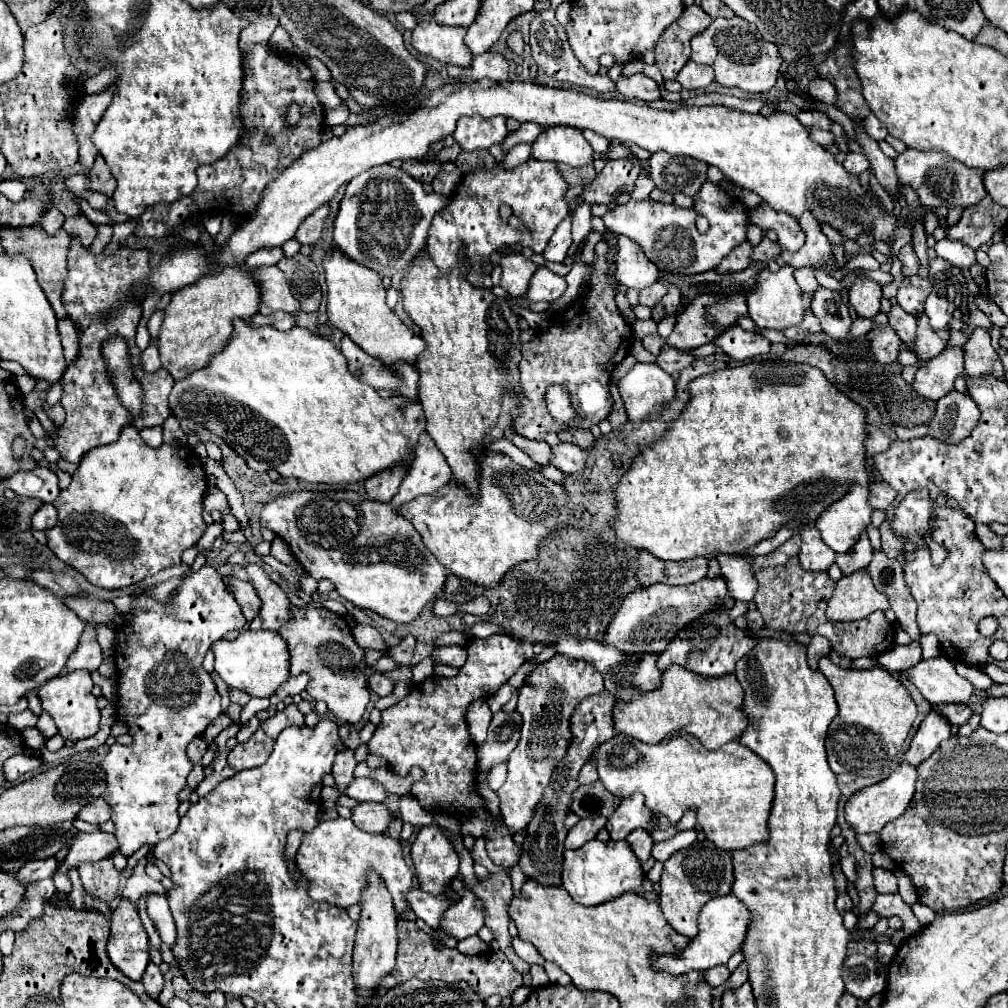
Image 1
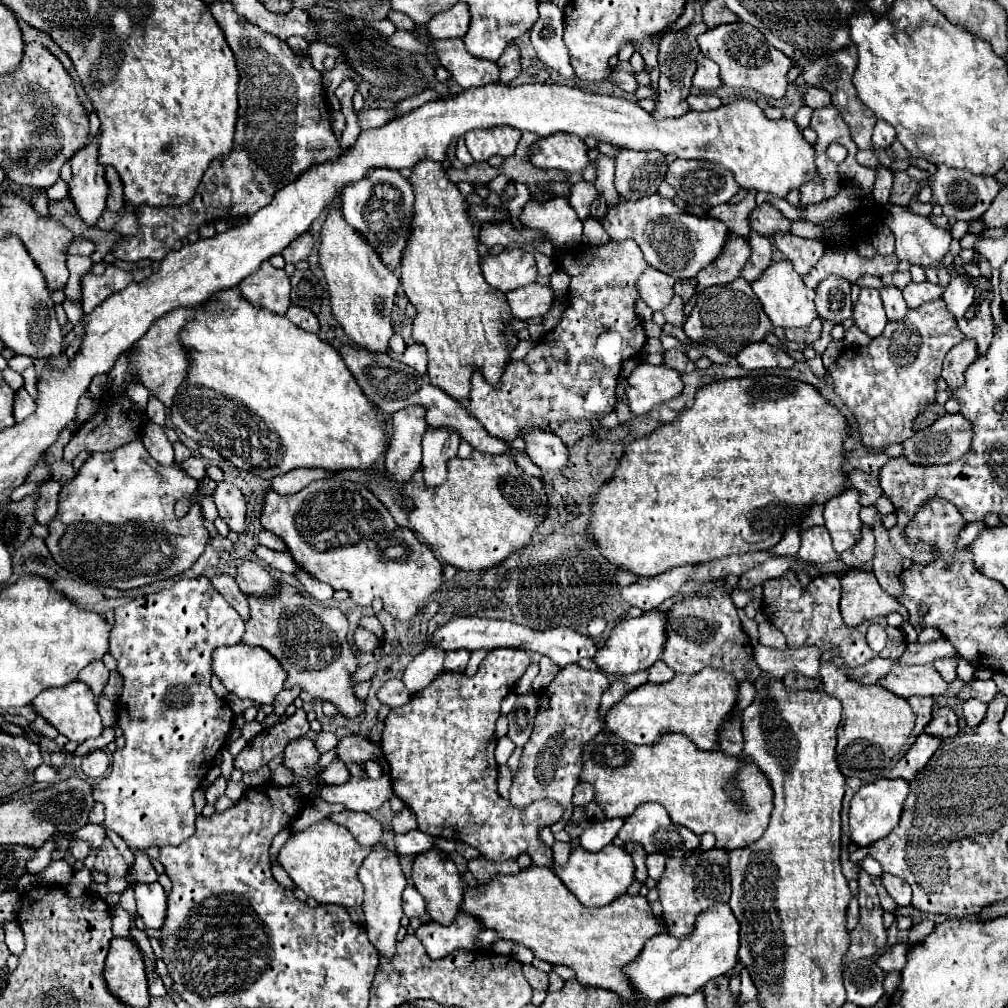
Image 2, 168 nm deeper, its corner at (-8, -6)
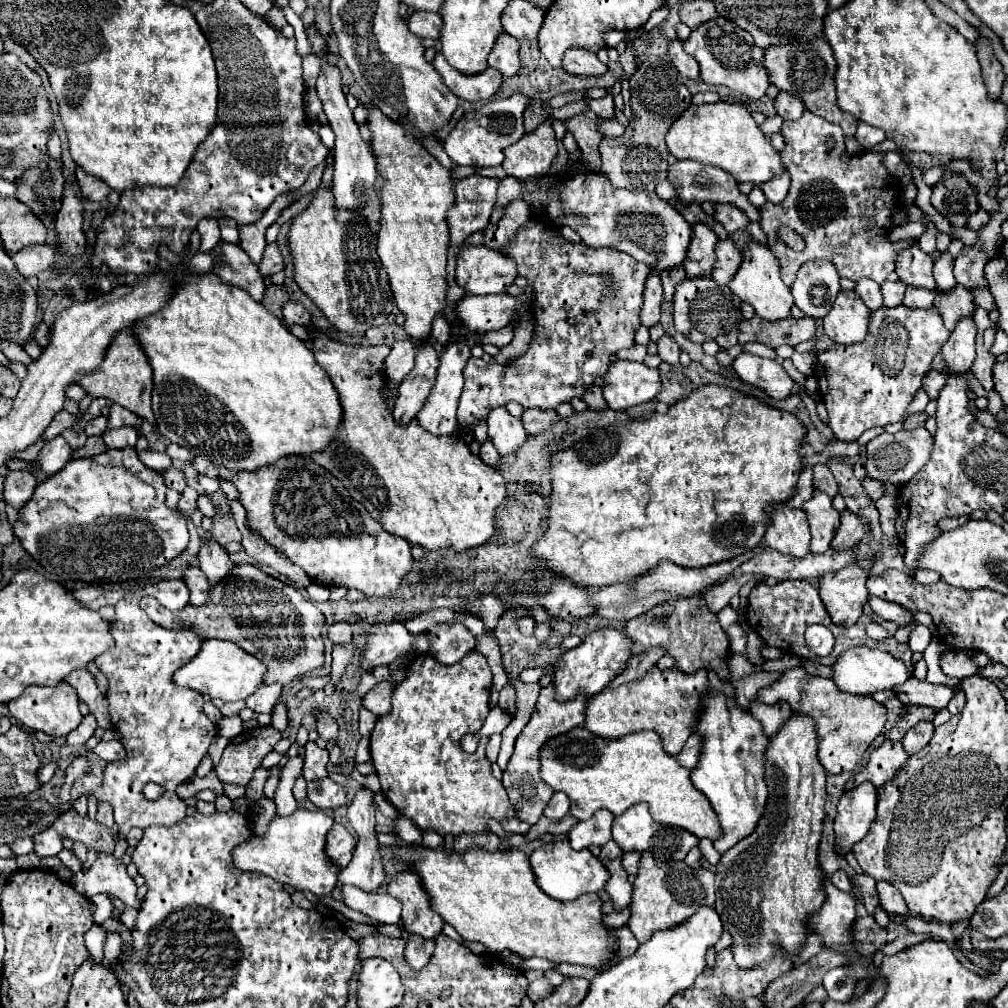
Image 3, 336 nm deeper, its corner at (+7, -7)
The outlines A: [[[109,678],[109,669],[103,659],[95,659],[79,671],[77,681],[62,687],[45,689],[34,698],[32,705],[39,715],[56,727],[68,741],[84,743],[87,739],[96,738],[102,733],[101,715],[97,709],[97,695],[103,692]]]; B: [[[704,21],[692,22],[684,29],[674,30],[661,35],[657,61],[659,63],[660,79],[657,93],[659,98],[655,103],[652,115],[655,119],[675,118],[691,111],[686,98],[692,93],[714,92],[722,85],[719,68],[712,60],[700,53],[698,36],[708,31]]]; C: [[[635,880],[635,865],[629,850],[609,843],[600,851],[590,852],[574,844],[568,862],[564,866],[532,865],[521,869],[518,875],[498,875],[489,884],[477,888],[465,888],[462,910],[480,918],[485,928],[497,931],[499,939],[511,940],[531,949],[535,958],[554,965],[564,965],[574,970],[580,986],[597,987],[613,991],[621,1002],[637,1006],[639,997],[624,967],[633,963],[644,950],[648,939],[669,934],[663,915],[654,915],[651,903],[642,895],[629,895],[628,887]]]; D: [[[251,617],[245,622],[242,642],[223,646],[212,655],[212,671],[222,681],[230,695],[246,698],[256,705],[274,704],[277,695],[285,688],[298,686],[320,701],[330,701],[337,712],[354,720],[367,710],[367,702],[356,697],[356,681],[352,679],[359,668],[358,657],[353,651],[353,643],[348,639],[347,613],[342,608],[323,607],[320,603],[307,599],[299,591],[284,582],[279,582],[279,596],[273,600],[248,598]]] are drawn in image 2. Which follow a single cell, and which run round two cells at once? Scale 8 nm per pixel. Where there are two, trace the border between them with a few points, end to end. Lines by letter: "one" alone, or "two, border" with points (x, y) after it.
A: two, border (77, 680), (85, 682), (96, 696)
B: two, border (699, 52), (694, 60), (696, 68), (690, 81), (690, 90), (692, 92)
C: two, border (552, 868), (559, 880), (583, 906), (603, 906), (626, 893)
D: two, border (242, 642), (261, 646), (276, 659), (287, 674), (284, 683), (285, 687)

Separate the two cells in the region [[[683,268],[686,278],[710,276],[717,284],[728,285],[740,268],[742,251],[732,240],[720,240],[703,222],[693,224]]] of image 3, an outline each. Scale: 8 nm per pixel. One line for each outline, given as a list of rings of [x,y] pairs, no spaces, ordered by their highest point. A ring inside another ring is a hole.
[[[703,222],[693,224],[690,244],[687,249],[683,268],[686,278],[710,276],[715,260],[715,247],[718,236]]]
[[[718,239],[715,247],[715,257],[710,278],[715,280],[717,284],[728,285],[740,268],[742,251],[736,247],[732,240]]]

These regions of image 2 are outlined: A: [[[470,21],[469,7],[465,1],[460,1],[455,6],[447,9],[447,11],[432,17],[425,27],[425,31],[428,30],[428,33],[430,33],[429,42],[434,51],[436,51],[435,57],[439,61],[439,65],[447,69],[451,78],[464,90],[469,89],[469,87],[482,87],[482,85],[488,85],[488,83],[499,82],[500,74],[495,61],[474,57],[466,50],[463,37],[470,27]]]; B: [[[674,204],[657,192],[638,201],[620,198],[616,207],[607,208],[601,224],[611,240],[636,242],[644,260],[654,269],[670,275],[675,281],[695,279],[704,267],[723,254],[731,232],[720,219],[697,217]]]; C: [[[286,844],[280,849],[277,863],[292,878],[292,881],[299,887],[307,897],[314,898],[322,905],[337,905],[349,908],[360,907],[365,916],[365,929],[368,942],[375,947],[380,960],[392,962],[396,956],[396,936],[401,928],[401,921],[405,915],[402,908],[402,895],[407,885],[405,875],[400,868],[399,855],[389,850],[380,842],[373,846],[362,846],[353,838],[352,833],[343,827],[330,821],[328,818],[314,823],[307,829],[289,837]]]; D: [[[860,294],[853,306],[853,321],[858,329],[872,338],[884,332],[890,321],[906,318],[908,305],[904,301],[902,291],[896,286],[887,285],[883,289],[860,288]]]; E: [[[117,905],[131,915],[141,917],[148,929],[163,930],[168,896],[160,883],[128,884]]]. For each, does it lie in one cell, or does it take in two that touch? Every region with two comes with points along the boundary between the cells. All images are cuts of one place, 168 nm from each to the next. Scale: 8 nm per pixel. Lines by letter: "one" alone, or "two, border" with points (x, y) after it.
A: two, border (462, 38), (458, 36), (430, 39)
B: one
C: two, border (373, 846), (357, 870), (357, 877), (362, 886), (360, 906)
D: two, border (879, 290), (883, 305), (888, 320)
E: two, border (135, 884), (132, 887), (135, 897), (135, 909), (138, 914)

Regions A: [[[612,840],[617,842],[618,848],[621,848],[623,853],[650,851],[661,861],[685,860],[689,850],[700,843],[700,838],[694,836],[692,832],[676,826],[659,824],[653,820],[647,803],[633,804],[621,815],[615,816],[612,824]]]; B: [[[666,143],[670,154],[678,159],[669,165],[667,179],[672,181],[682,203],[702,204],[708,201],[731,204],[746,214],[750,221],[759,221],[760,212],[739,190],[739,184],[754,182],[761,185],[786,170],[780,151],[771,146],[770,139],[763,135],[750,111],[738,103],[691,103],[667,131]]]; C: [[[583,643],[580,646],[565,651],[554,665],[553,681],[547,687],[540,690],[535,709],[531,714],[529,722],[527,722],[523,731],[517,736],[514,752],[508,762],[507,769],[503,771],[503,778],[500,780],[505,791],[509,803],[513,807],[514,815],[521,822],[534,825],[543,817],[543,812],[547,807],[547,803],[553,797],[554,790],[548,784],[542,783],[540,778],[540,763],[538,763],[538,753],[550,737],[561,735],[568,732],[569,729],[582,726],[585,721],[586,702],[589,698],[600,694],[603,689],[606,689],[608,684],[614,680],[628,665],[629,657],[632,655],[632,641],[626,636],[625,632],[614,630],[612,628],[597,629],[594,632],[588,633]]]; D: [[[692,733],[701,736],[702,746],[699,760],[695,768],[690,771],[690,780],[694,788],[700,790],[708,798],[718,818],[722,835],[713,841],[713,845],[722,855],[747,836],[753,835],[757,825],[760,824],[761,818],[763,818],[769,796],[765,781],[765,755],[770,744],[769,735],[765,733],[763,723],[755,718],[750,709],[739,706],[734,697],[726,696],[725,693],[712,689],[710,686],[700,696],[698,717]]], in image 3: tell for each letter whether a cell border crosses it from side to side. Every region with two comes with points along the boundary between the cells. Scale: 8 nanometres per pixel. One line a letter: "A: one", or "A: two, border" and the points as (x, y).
A: one
B: two, border (678, 160), (692, 159), (718, 165), (740, 182)
C: two, border (552, 682), (553, 696), (557, 701), (565, 701), (578, 694), (583, 694), (588, 698)
D: one

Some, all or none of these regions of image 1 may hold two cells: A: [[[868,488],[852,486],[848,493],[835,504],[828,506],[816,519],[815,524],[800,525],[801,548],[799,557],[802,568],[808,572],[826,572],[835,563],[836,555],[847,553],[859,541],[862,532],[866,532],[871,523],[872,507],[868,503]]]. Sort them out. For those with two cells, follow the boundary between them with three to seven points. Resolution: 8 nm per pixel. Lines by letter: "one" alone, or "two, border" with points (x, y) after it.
A: two, border (814, 524), (819, 530), (820, 537), (837, 553)

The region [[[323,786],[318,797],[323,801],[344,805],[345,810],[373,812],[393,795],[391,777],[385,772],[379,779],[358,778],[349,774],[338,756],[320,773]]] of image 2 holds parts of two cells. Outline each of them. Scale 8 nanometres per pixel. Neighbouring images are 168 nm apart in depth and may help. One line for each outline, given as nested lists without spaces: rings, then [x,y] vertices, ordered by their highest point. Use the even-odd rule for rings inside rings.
[[[338,756],[328,767],[323,768],[320,774],[323,784],[326,785],[340,785],[351,777],[344,763],[338,759]]]
[[[385,772],[379,779],[350,777],[340,785],[323,784],[318,797],[323,801],[344,805],[345,810],[373,812],[393,795],[391,777]]]

